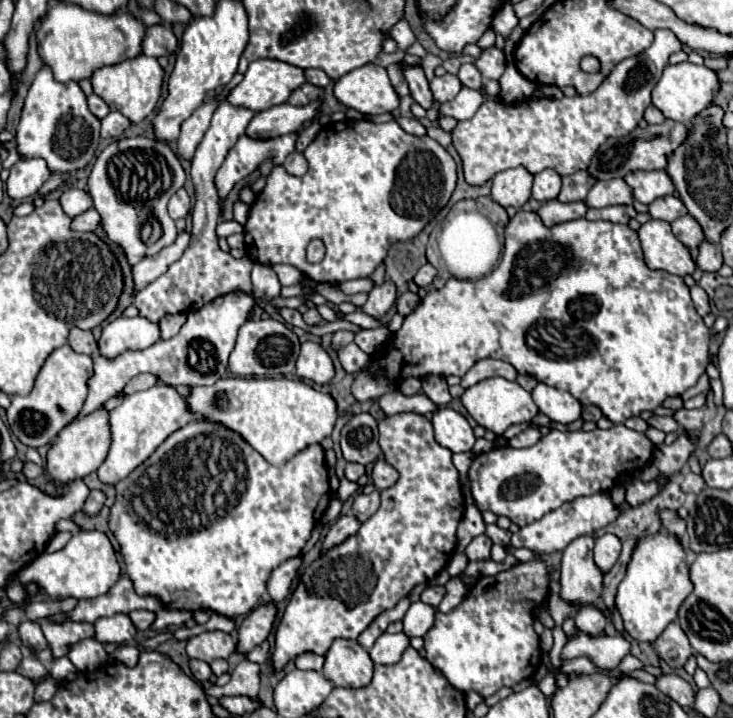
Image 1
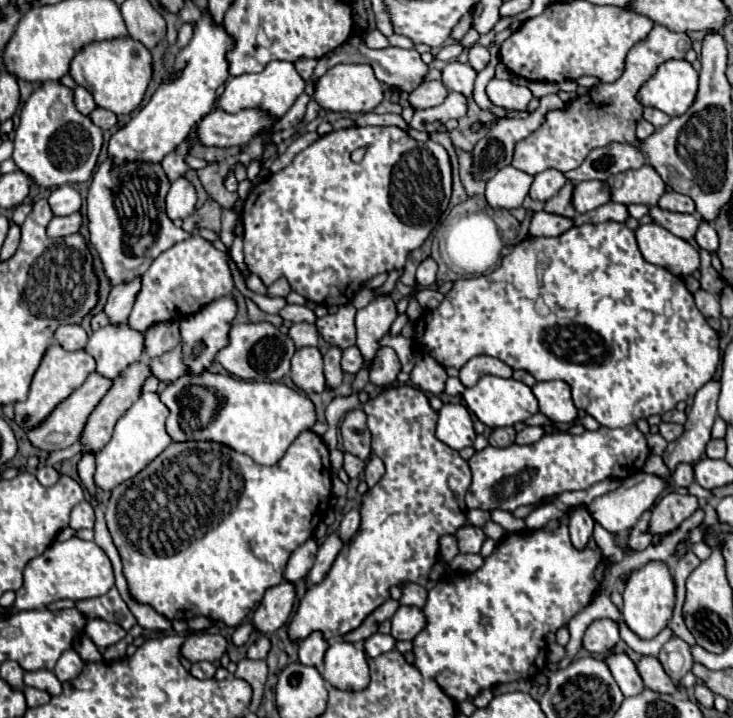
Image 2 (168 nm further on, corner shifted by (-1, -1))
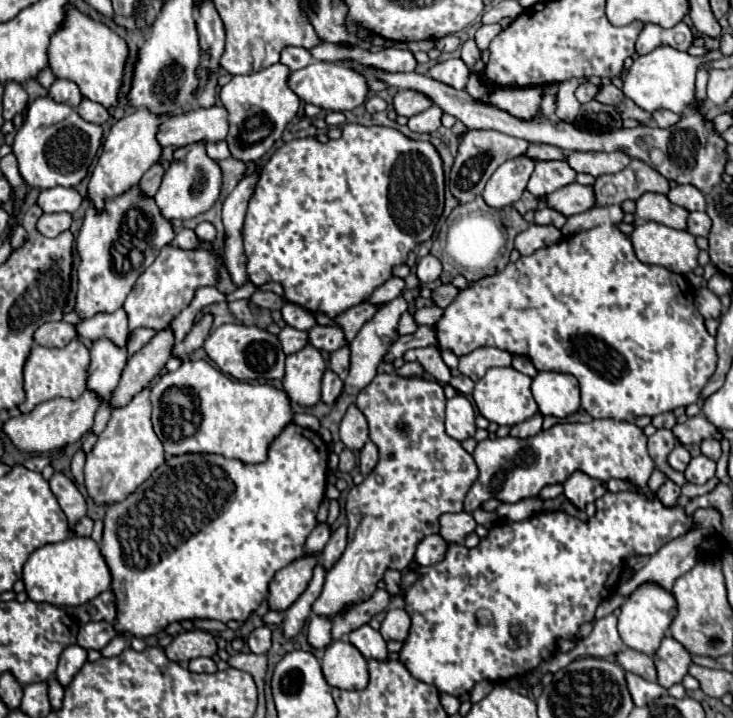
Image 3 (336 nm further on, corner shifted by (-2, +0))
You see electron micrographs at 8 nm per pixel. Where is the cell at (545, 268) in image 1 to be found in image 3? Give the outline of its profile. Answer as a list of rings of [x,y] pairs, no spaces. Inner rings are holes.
[[[601,225],[583,233],[577,233],[553,247],[545,247],[535,251],[533,255],[527,257],[519,257],[517,263],[507,265],[503,271],[495,273],[493,277],[483,277],[475,283],[469,285],[469,289],[463,289],[457,299],[445,309],[443,317],[439,319],[439,323],[435,325],[437,331],[437,339],[441,349],[451,349],[457,357],[467,355],[479,347],[499,347],[505,349],[513,355],[527,355],[537,371],[561,371],[561,373],[573,373],[579,381],[581,387],[581,409],[591,415],[593,419],[619,419],[619,421],[629,421],[633,423],[635,417],[641,415],[659,415],[665,411],[673,411],[677,407],[687,407],[691,403],[697,403],[701,397],[701,389],[705,387],[705,383],[709,381],[709,377],[715,371],[717,365],[717,353],[715,353],[715,339],[707,333],[705,325],[703,325],[703,317],[699,315],[697,307],[693,305],[693,289],[691,285],[681,277],[671,273],[665,267],[651,267],[641,263],[635,253],[633,253],[633,245],[631,239],[627,235],[623,235],[615,225]]]

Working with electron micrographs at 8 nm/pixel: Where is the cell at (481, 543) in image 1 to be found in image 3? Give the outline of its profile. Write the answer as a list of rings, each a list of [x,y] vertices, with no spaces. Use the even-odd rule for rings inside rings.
[[[459,511],[459,513],[445,513],[441,515],[439,519],[439,535],[447,541],[447,543],[463,543],[463,539],[475,531],[477,523],[475,519],[465,513],[465,511]]]

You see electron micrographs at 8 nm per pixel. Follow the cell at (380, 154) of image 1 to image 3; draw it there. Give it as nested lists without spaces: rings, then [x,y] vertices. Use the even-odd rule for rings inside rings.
[[[345,125],[337,141],[319,143],[313,137],[285,143],[261,169],[261,179],[249,199],[243,225],[243,247],[253,285],[277,281],[289,303],[335,319],[393,277],[393,267],[407,261],[409,251],[431,239],[443,213],[443,165],[429,141],[413,141],[391,127]]]

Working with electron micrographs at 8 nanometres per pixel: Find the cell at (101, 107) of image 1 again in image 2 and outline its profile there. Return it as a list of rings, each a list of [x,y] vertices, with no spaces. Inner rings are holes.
[[[78,86],[78,88],[74,90],[74,102],[76,102],[76,108],[78,108],[84,116],[90,116],[90,112],[98,108],[96,102],[92,100],[92,94],[90,94],[86,88],[82,88],[82,86]]]

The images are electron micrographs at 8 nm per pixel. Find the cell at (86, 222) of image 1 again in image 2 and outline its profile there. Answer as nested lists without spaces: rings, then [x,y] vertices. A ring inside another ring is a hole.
[[[76,212],[76,214],[70,214],[70,216],[64,216],[64,218],[52,218],[52,222],[48,224],[48,236],[52,238],[58,238],[58,236],[70,236],[74,232],[78,232],[82,226],[82,214]]]

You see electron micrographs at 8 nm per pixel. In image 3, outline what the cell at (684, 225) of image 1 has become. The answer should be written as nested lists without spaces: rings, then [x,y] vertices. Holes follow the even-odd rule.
[[[645,193],[637,201],[637,211],[635,217],[641,221],[655,221],[673,229],[685,229],[687,227],[687,215],[683,207],[677,207],[669,203],[667,195],[657,195],[657,193]]]

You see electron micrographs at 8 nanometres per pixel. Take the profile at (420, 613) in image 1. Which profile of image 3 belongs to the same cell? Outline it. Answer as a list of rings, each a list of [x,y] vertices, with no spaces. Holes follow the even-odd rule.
[[[389,609],[387,617],[383,619],[379,633],[385,641],[405,641],[411,627],[411,619],[403,609]]]

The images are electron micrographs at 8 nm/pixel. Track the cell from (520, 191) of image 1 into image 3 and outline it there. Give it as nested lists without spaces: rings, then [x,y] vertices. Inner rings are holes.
[[[519,155],[517,159],[505,161],[501,167],[497,167],[497,171],[489,177],[485,185],[483,191],[485,203],[489,207],[501,209],[519,201],[533,173],[533,167],[535,159],[529,159],[527,155]]]

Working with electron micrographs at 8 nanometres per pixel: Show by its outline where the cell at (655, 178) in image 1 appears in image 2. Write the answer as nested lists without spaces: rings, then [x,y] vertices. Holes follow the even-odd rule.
[[[644,164],[638,170],[620,172],[608,178],[608,186],[612,190],[612,200],[620,204],[646,204],[656,206],[658,198],[666,192],[666,184],[660,174],[650,166]]]

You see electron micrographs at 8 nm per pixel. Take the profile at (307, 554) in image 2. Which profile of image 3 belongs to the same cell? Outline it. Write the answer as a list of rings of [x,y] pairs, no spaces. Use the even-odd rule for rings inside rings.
[[[319,523],[311,535],[307,537],[307,543],[305,543],[305,553],[321,553],[325,543],[329,541],[329,535],[331,535],[331,527],[327,523]]]

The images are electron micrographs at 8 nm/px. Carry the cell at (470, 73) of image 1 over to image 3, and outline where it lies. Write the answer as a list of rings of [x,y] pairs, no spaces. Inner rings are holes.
[[[447,59],[447,61],[435,63],[427,75],[455,89],[465,89],[467,79],[469,79],[469,67],[461,59]]]

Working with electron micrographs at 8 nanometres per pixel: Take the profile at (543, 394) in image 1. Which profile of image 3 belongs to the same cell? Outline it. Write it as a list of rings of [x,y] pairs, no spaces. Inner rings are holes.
[[[539,371],[533,377],[531,391],[543,415],[567,417],[579,409],[579,385],[569,373]]]

